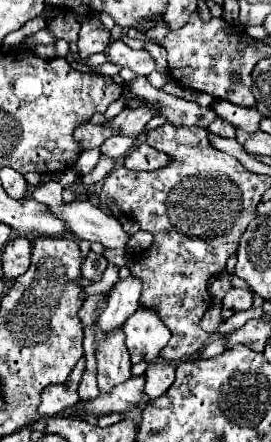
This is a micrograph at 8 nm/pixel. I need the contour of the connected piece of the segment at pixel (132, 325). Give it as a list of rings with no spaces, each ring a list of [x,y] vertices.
[[[139,307],[125,323],[123,331],[127,335],[127,349],[133,363],[151,363],[159,357],[161,349],[169,343],[169,329],[159,319],[157,311]]]

